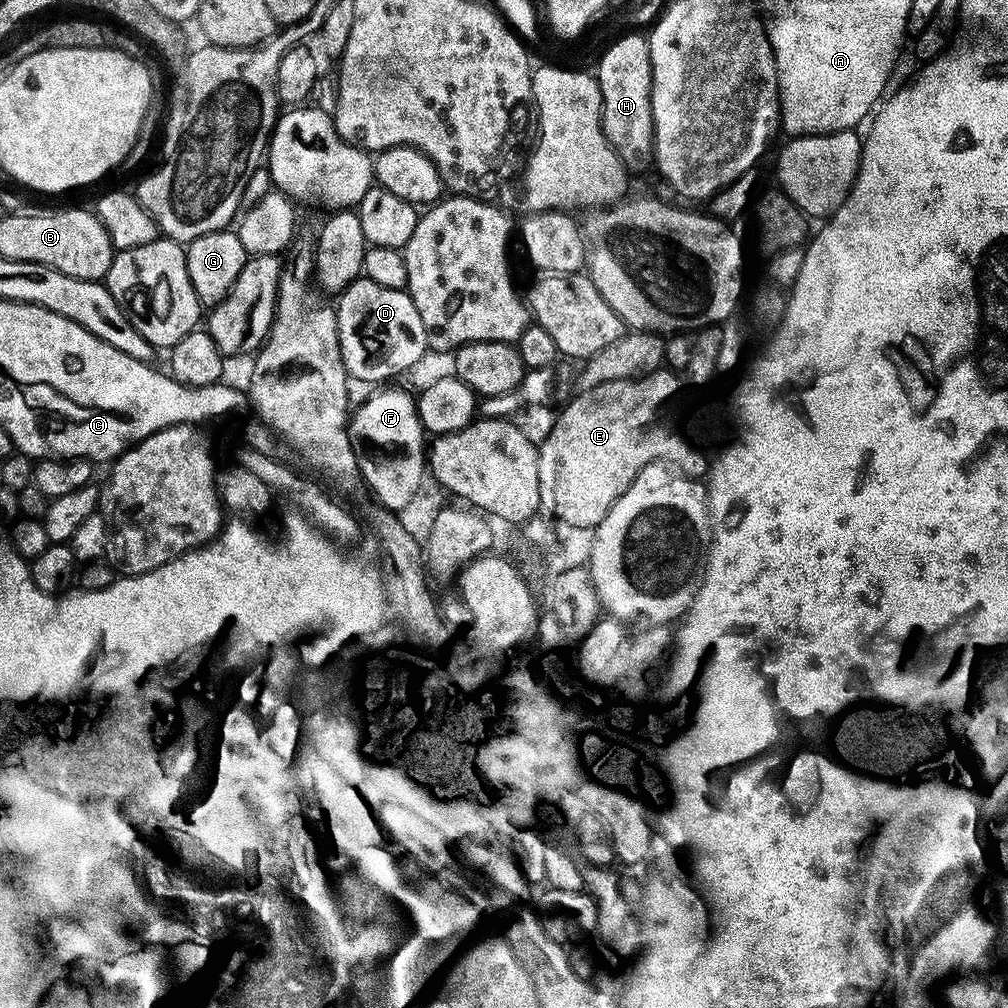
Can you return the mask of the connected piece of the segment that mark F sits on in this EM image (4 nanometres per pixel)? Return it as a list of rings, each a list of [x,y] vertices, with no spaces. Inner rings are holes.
[[[388,388],[372,395],[356,412],[350,420],[351,433],[359,440],[366,442],[366,454],[359,457],[361,479],[374,490],[379,499],[379,505],[395,512],[403,512],[415,498],[425,476],[427,469],[427,443],[426,431],[420,420],[417,401],[406,391],[398,388]]]

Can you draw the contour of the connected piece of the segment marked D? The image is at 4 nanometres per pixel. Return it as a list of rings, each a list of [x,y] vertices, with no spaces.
[[[359,277],[339,295],[336,302],[339,344],[343,364],[351,379],[380,382],[418,363],[428,350],[428,339],[418,308],[405,289],[389,290]]]

